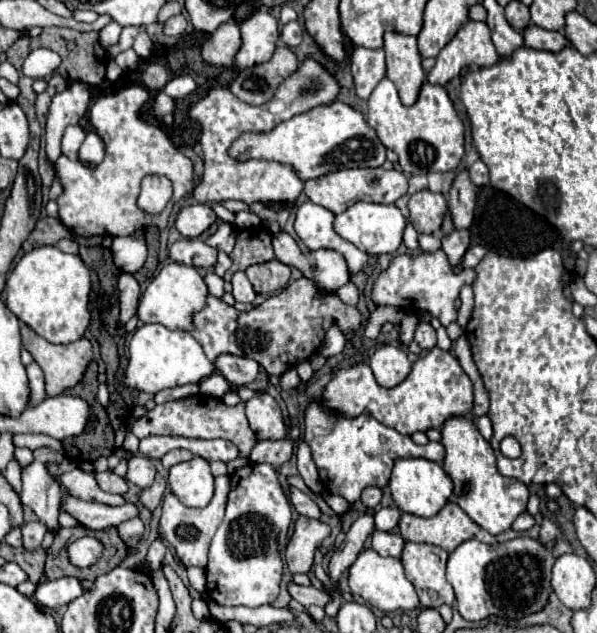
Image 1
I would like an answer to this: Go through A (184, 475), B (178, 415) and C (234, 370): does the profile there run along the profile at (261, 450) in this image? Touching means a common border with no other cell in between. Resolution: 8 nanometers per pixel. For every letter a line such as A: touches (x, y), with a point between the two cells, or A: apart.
A: apart
B: touches (252, 450)
C: apart

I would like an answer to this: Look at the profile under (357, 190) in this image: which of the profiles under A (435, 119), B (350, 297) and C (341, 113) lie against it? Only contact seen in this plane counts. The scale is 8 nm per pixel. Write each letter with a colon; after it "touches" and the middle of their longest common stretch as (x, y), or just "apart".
A: touches (401, 170)
B: apart
C: touches (342, 169)

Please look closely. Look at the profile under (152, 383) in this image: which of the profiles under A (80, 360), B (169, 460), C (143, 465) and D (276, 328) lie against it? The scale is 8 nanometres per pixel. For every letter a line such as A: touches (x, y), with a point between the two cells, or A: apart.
A: apart
B: apart
C: apart
D: touches (201, 346)

